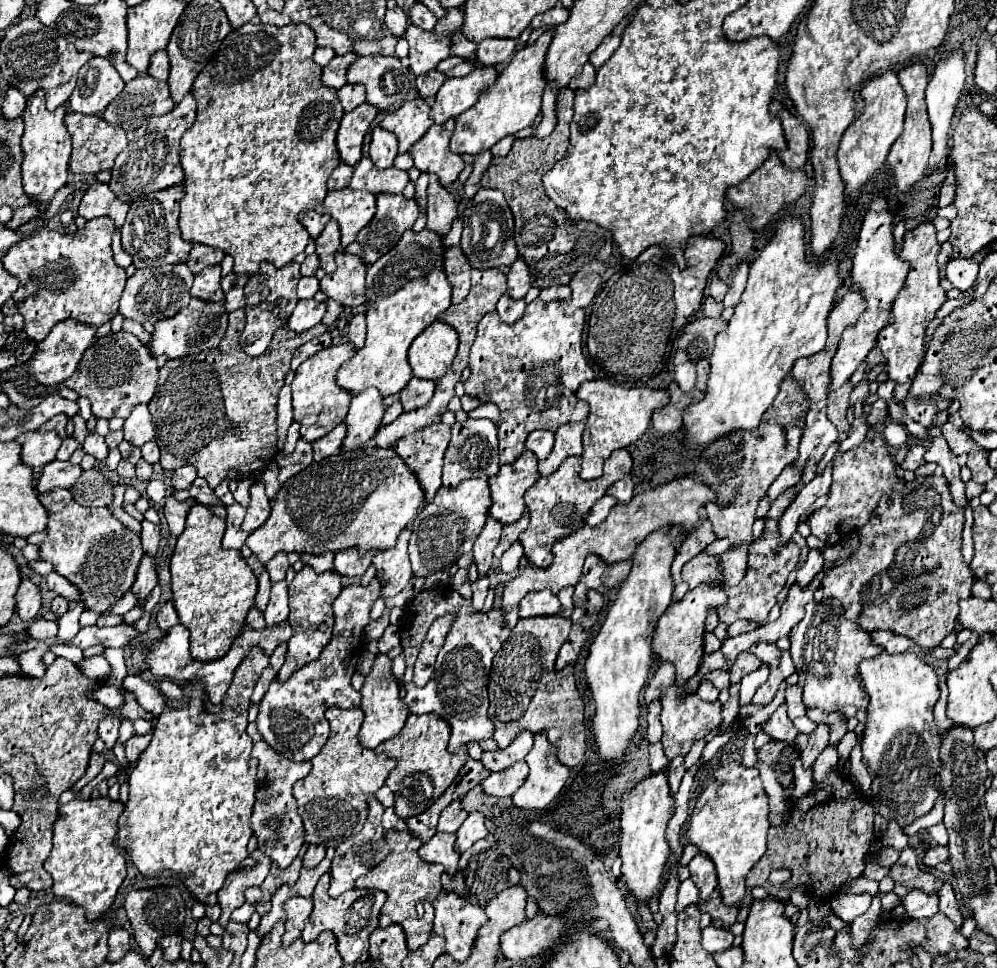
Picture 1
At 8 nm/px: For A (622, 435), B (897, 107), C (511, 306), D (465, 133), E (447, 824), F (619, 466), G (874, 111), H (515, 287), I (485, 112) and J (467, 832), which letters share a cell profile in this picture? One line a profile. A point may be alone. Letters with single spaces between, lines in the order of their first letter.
A
B G
C
D I
E
F
H
J

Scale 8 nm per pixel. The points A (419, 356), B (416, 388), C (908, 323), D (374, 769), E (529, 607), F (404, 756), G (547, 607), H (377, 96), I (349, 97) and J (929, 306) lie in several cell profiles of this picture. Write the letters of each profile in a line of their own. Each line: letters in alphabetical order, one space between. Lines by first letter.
A
B
C J
D
E G
F
H
I

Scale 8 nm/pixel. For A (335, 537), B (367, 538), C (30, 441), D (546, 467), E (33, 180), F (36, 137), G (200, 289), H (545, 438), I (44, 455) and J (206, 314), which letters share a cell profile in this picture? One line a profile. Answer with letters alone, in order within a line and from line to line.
A B
C I
D
E F
G
H
J

